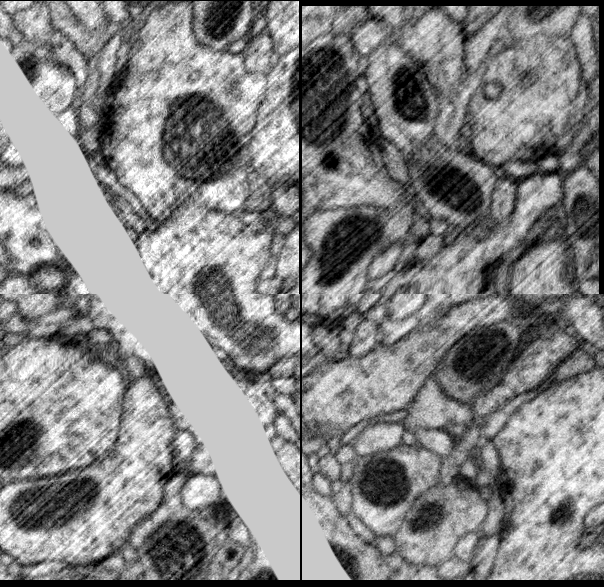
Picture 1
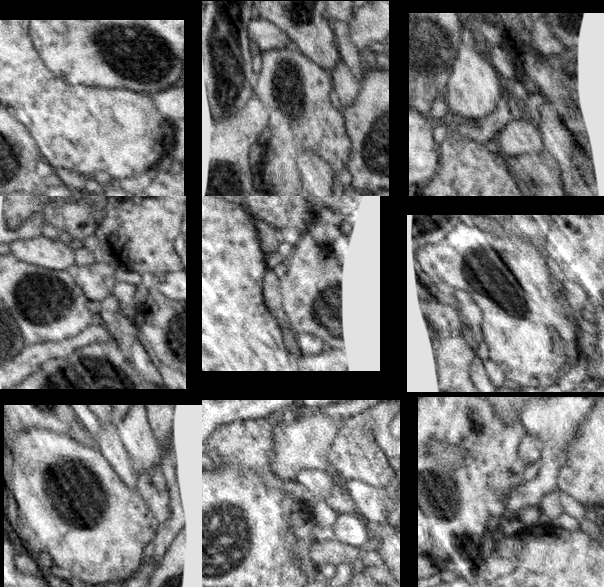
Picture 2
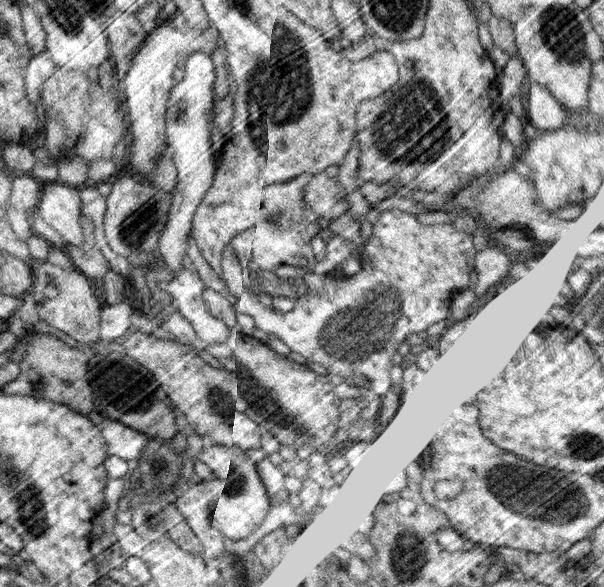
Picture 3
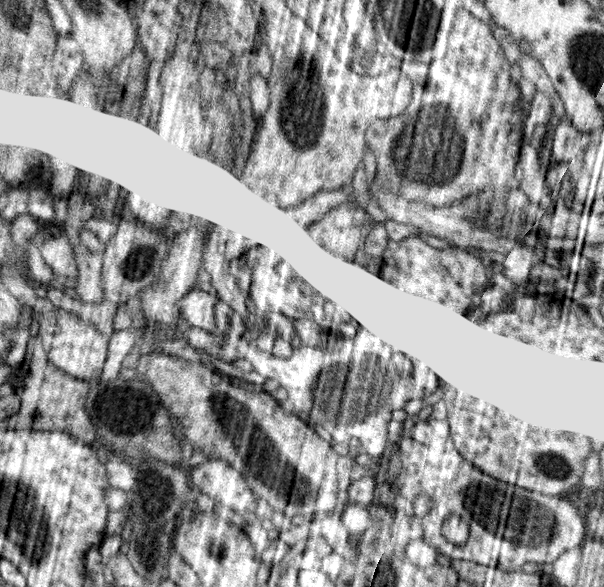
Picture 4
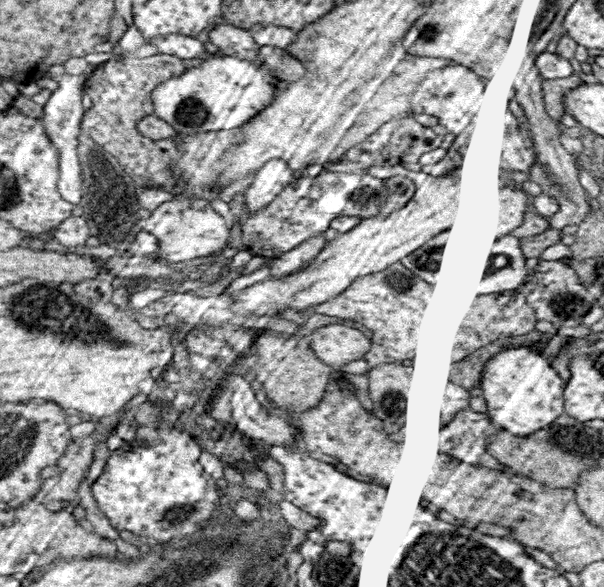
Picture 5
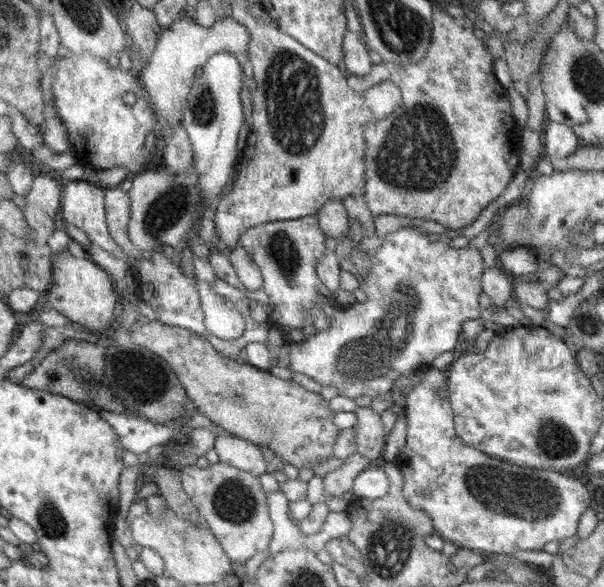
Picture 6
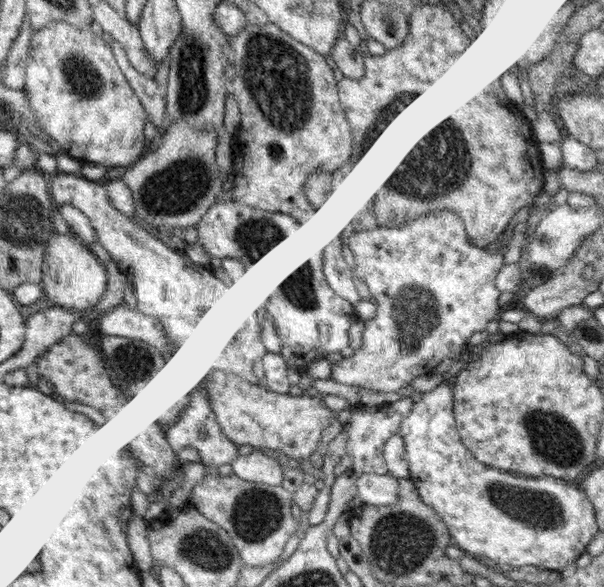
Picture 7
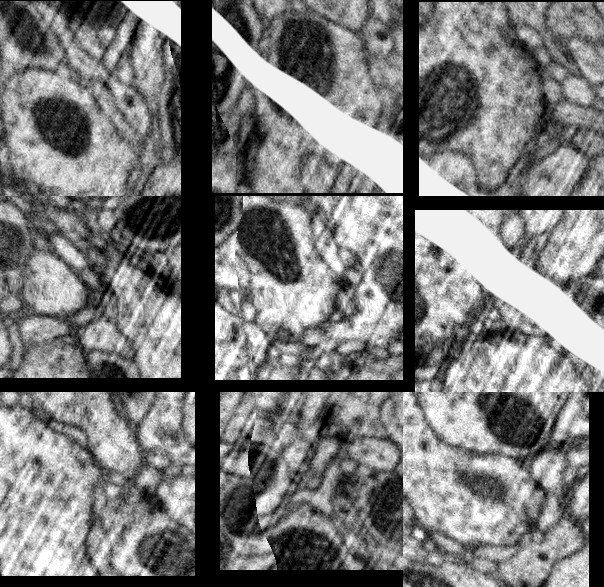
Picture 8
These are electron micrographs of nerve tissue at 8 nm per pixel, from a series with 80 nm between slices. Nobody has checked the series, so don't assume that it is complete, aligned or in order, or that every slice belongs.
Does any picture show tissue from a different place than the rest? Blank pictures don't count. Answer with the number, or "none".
5

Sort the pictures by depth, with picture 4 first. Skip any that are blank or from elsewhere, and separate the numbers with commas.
4, 3, 6, 1, 7, 8, 2

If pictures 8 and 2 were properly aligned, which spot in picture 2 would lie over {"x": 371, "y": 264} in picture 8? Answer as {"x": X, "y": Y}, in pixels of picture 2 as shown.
{"x": 600, "y": 302}

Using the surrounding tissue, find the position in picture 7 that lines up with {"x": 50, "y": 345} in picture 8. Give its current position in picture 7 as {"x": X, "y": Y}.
{"x": 68, "y": 335}

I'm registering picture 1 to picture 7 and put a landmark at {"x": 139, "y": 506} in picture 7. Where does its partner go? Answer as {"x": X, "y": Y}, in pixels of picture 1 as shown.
{"x": 495, "y": 474}

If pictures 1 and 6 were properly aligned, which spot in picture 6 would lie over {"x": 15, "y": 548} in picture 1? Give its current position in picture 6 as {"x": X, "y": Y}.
{"x": 550, "y": 535}

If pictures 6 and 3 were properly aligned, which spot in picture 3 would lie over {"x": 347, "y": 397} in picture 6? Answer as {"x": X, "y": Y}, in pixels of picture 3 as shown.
{"x": 341, "y": 371}

